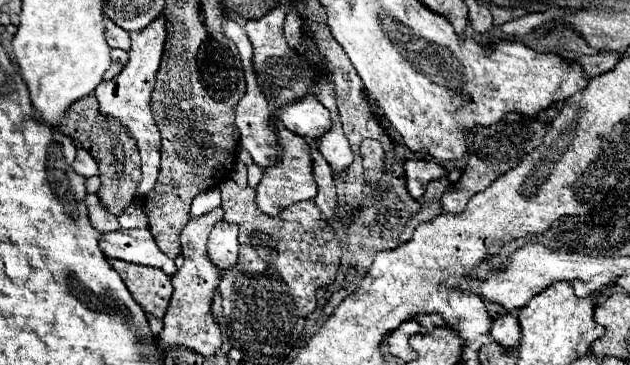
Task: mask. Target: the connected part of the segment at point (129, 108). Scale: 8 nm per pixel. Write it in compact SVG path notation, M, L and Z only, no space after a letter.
M157 18L155 22L151 22L147 28L131 32L131 52L129 52L129 62L125 64L125 68L111 80L101 82L95 88L95 96L99 100L99 108L103 114L111 114L115 118L119 118L127 130L133 134L133 138L137 140L137 148L141 154L141 172L143 178L139 182L137 188L137 196L143 198L147 196L157 180L159 174L159 148L161 148L161 136L159 136L159 128L153 120L151 108L149 108L149 100L151 100L151 92L153 92L155 84L155 74L161 62L161 54L163 54L163 44L165 44L165 20Z

